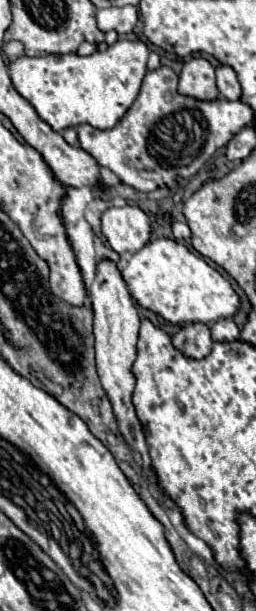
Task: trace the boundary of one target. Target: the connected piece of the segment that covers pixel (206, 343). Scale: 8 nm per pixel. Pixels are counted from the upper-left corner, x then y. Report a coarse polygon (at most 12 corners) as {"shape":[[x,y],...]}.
{"shape":[[202,322],[186,324],[172,336],[184,356],[206,358],[214,344]]}

